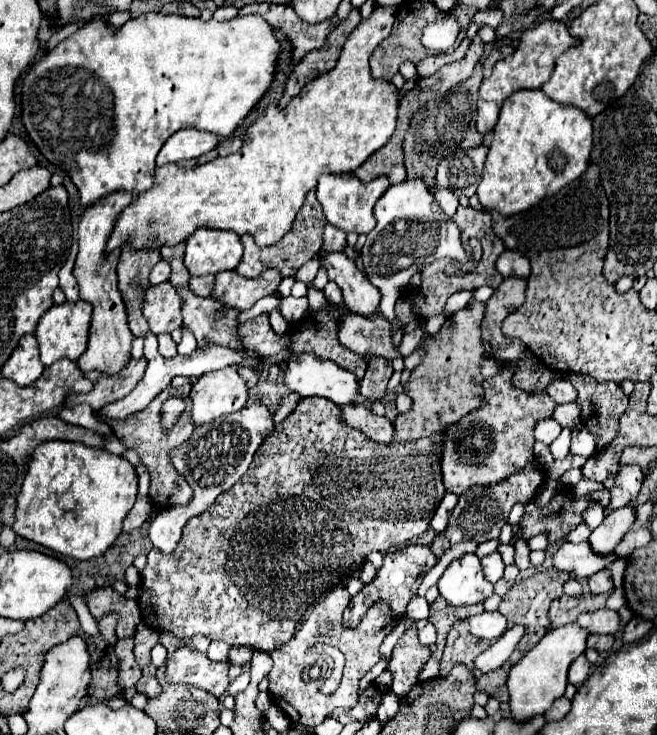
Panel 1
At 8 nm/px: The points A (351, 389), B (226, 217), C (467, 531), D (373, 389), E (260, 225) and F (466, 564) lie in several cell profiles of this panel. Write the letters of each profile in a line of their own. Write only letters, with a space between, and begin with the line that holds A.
A
B E
C
D
F

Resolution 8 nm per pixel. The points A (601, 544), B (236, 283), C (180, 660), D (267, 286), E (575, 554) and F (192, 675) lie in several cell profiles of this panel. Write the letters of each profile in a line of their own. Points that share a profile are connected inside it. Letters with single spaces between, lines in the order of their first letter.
A
B D
C F
E

